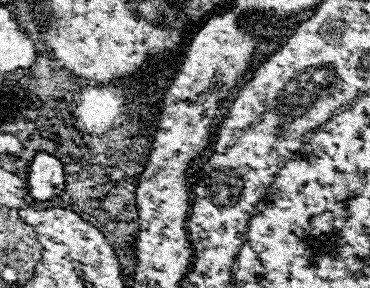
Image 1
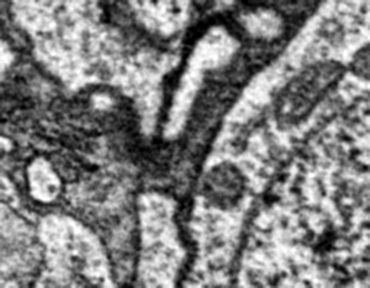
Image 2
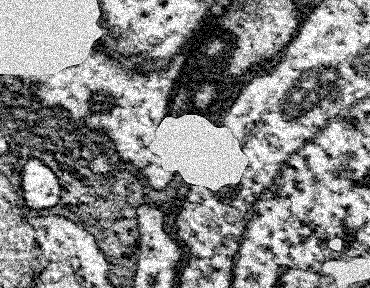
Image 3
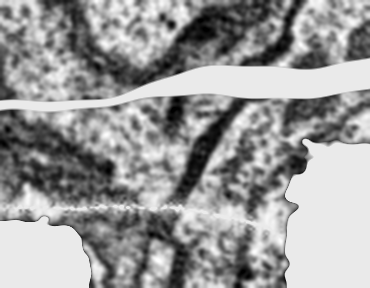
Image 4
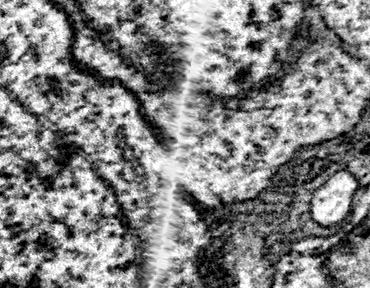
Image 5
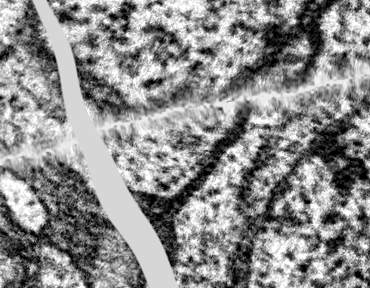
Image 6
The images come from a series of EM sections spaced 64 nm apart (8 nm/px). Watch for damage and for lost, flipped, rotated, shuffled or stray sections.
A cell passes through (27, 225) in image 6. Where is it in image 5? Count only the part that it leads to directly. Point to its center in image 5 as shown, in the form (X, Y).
(330, 204)

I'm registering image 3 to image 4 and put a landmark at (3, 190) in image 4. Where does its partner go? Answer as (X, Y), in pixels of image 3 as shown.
(6, 171)

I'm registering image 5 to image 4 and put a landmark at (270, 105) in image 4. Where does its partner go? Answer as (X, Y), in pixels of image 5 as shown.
(97, 85)

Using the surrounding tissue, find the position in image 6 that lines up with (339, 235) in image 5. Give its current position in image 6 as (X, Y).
(22, 235)

